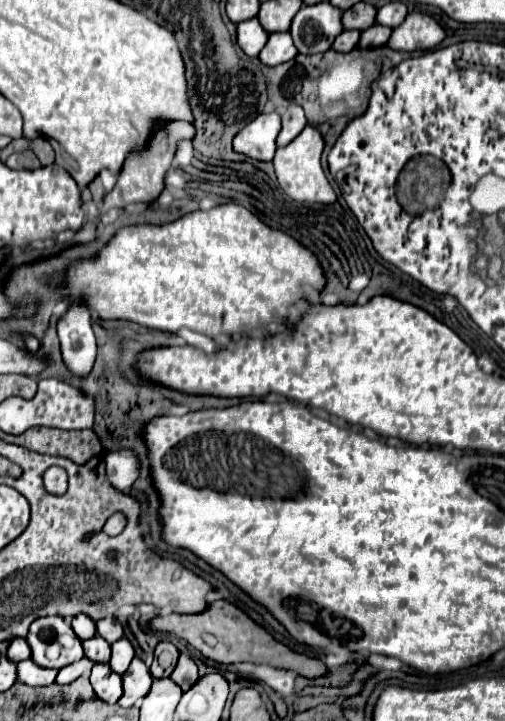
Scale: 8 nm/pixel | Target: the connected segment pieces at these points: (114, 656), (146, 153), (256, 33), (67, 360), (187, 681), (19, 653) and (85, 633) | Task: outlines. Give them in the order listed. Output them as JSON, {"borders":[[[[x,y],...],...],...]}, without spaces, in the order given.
{"borders":[[[[119,639],[119,641],[115,641],[115,643],[111,645],[111,651],[113,651],[113,653],[111,653],[109,667],[111,667],[115,673],[123,675],[123,673],[127,671],[127,667],[129,667],[131,659],[135,657],[133,647],[131,647],[131,643],[129,643],[127,639]]],[[[155,121],[151,125],[151,137],[147,139],[147,147],[133,149],[127,155],[127,159],[119,171],[117,185],[113,187],[111,193],[105,195],[103,203],[125,209],[131,203],[137,203],[137,201],[145,203],[145,201],[157,197],[163,191],[163,177],[165,177],[165,171],[171,167],[177,141],[191,139],[191,135],[195,135],[195,133],[193,133],[191,123],[187,123],[187,121]]],[[[257,19],[243,21],[237,25],[237,45],[247,57],[257,57],[261,47],[267,43],[267,33]]],[[[69,307],[59,319],[59,339],[61,353],[67,371],[73,377],[87,377],[93,369],[97,347],[95,335],[91,329],[91,313],[87,307]]],[[[189,655],[179,657],[179,663],[177,663],[175,671],[171,673],[171,679],[175,679],[175,683],[181,687],[181,691],[189,691],[191,685],[199,679],[197,665],[193,663],[193,659]]],[[[13,639],[9,643],[9,649],[7,649],[7,657],[13,661],[13,663],[19,663],[23,659],[29,659],[31,657],[31,649],[27,645],[25,639]]],[[[77,615],[73,621],[71,621],[71,627],[75,631],[75,635],[85,641],[85,639],[91,639],[97,631],[95,631],[95,621],[87,619],[87,615]]]]}

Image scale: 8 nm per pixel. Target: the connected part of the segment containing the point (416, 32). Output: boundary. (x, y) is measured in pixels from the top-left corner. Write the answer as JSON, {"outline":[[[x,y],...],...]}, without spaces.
{"outline":[[[411,13],[393,29],[387,47],[395,51],[427,51],[445,39],[443,27],[427,13]]]}

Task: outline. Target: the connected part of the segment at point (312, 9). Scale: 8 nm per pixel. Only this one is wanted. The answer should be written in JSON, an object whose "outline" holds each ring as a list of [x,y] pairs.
{"outline":[[[329,1],[319,5],[303,5],[301,11],[293,17],[293,25],[289,29],[297,51],[303,55],[327,51],[335,35],[341,31],[341,11],[331,7]]]}

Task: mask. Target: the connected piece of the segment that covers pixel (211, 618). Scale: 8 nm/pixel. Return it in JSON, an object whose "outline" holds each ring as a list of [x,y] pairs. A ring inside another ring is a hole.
{"outline":[[[213,601],[213,603],[209,603],[209,607],[205,611],[193,613],[193,615],[175,615],[173,613],[173,615],[165,615],[165,617],[155,617],[149,621],[149,629],[155,633],[177,635],[179,639],[193,645],[207,659],[213,659],[217,663],[237,663],[237,661],[265,663],[265,665],[279,667],[279,669],[293,669],[305,677],[319,677],[325,673],[325,665],[321,661],[309,659],[301,653],[295,653],[289,647],[285,647],[283,643],[275,641],[265,629],[255,625],[243,611],[239,611],[235,605],[231,605],[227,601]],[[203,633],[215,635],[217,643],[213,647],[209,647],[203,641]]]}

